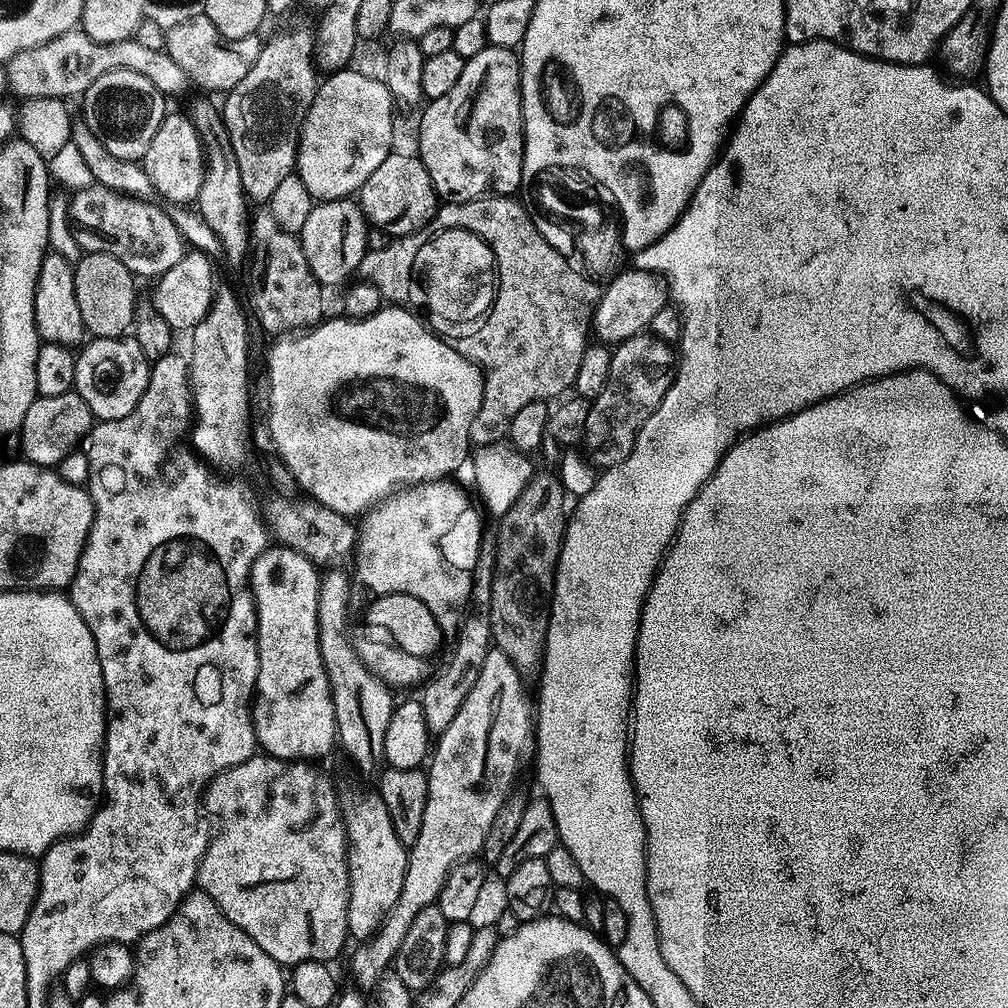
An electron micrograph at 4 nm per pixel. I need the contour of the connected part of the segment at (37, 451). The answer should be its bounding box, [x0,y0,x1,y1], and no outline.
[18,390,94,468]

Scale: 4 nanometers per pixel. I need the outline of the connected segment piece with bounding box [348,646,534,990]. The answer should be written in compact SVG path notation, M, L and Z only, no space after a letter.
M493 646L482 662L482 674L474 682L474 690L466 694L462 710L454 722L434 744L427 765L428 797L426 814L422 814L422 831L418 842L408 848L406 878L402 878L402 894L390 910L379 930L367 940L357 943L348 968L360 990L375 989L381 973L395 961L398 946L406 938L410 922L426 906L437 903L446 878L454 864L472 858L481 851L486 832L503 802L513 791L516 763L521 763L521 752L529 743L534 730L534 712L523 696L522 677L510 658Z

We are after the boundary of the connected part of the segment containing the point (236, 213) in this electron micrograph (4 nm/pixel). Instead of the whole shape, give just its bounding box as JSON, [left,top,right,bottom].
[186,100,250,264]

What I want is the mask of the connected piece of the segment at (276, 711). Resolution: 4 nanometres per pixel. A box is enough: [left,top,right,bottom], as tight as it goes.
[250,546,337,762]

